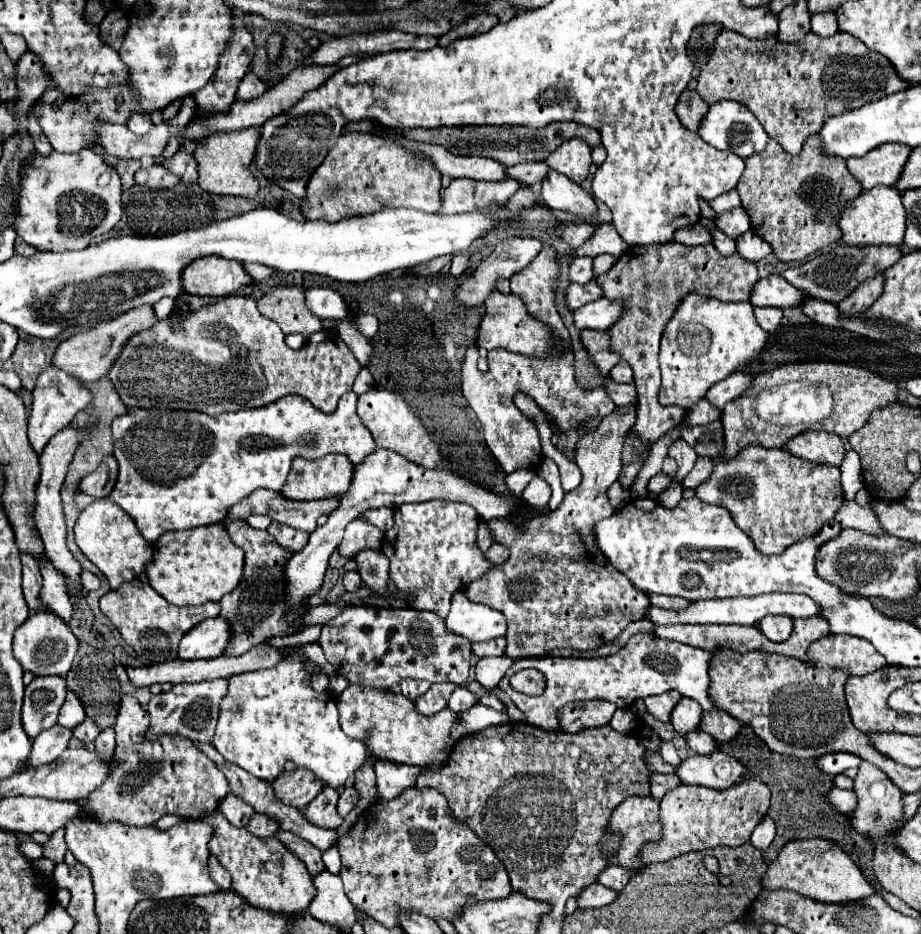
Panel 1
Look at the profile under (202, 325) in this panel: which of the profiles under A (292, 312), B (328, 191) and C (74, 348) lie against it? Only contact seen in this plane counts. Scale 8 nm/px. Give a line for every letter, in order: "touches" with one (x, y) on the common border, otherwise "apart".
A: touches (269, 318)
B: apart
C: touches (126, 341)

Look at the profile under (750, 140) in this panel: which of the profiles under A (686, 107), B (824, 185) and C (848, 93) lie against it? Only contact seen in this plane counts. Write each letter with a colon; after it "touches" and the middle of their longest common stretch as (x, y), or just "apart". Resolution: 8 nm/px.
A: touches (702, 119)
B: touches (758, 151)
C: touches (749, 109)

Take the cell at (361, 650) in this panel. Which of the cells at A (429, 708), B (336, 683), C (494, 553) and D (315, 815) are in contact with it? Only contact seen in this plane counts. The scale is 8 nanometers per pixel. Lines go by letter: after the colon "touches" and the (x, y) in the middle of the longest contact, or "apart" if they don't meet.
A: touches (445, 681)
B: touches (343, 677)
C: apart
D: apart

